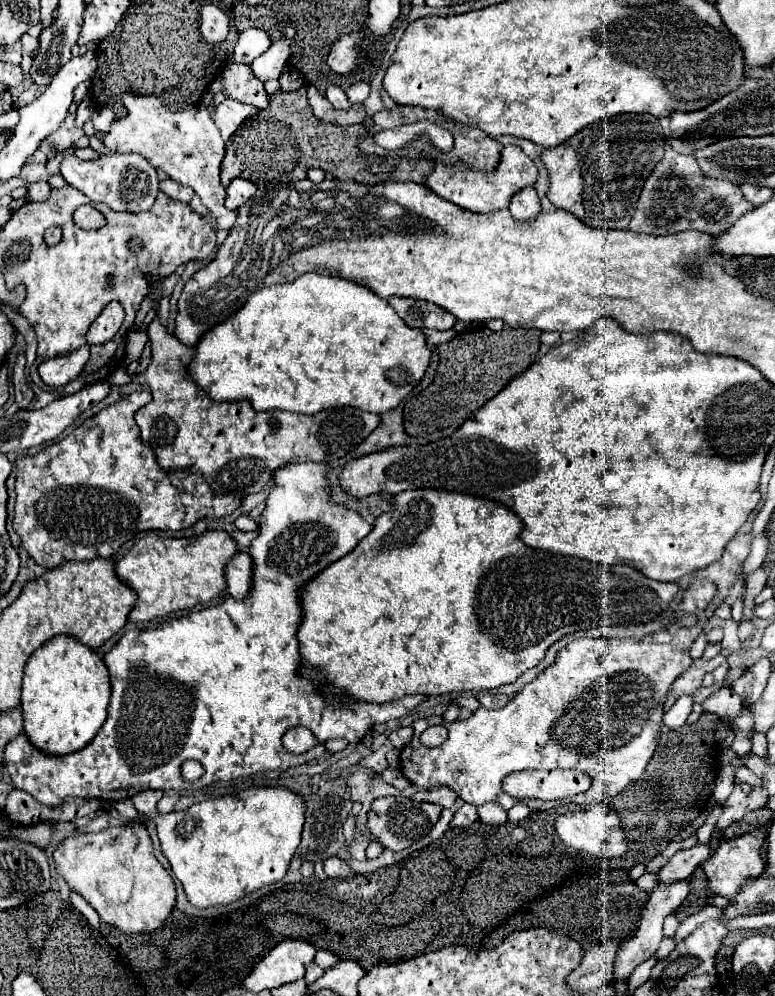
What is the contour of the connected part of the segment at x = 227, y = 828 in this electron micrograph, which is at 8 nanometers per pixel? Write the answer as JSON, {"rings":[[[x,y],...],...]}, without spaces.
{"rings":[[[248,787],[236,795],[194,803],[176,813],[152,813],[162,851],[194,907],[236,901],[280,881],[300,843],[304,799],[284,787]]]}

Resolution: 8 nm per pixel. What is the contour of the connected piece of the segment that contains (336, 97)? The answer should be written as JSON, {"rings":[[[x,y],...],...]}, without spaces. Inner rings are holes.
{"rings":[[[328,85],[328,87],[326,87],[326,99],[328,99],[336,109],[350,109],[350,107],[352,107],[352,103],[350,103],[348,97],[346,97],[346,93],[344,93],[340,87],[336,87],[336,85]]]}

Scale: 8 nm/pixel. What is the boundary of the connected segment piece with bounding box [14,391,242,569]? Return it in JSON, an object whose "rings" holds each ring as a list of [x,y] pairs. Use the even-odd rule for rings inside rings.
{"rings":[[[136,391],[92,417],[92,427],[76,427],[72,435],[42,449],[40,453],[16,459],[16,513],[14,527],[22,539],[22,547],[30,557],[48,569],[60,567],[64,561],[92,561],[96,557],[112,557],[116,549],[142,531],[180,531],[200,519],[232,515],[240,505],[240,497],[216,495],[204,481],[202,473],[164,471],[156,455],[142,443],[134,413],[150,403],[150,391]]]}

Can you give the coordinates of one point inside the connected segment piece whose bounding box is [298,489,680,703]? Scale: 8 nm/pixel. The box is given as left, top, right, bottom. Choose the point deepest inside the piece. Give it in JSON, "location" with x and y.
{"location":[427,603]}

